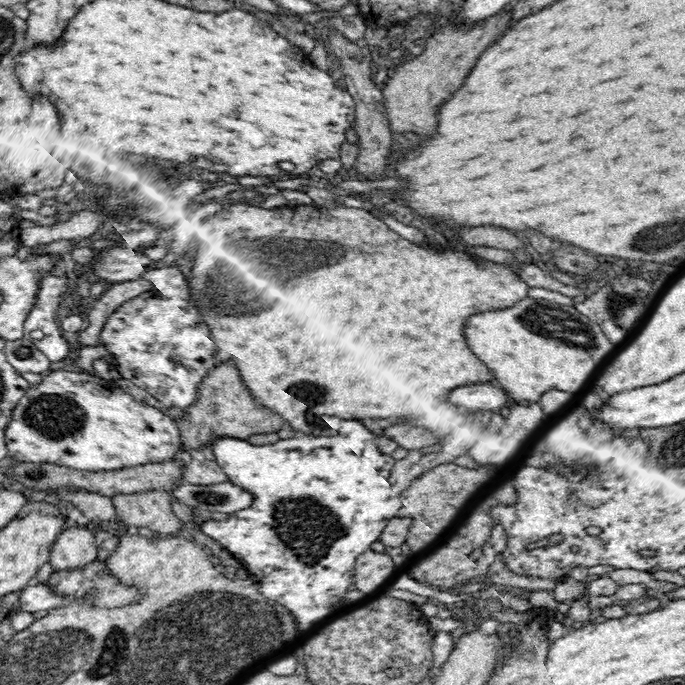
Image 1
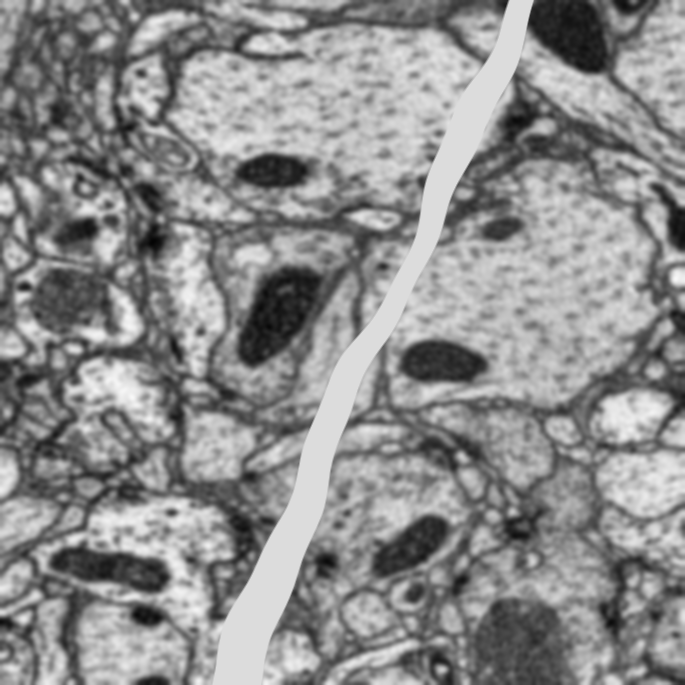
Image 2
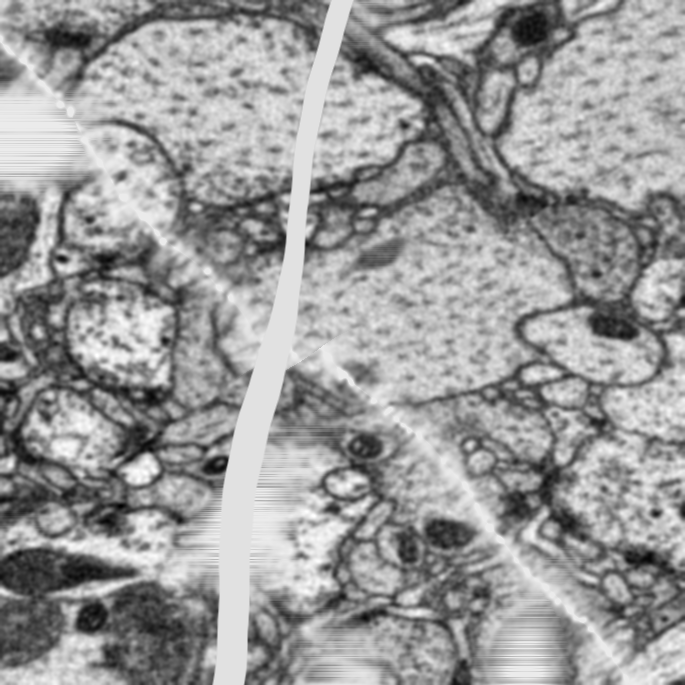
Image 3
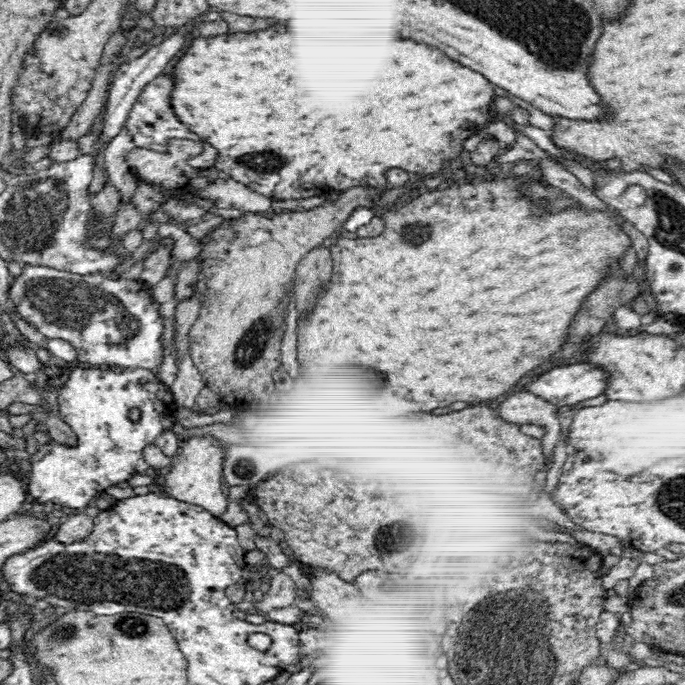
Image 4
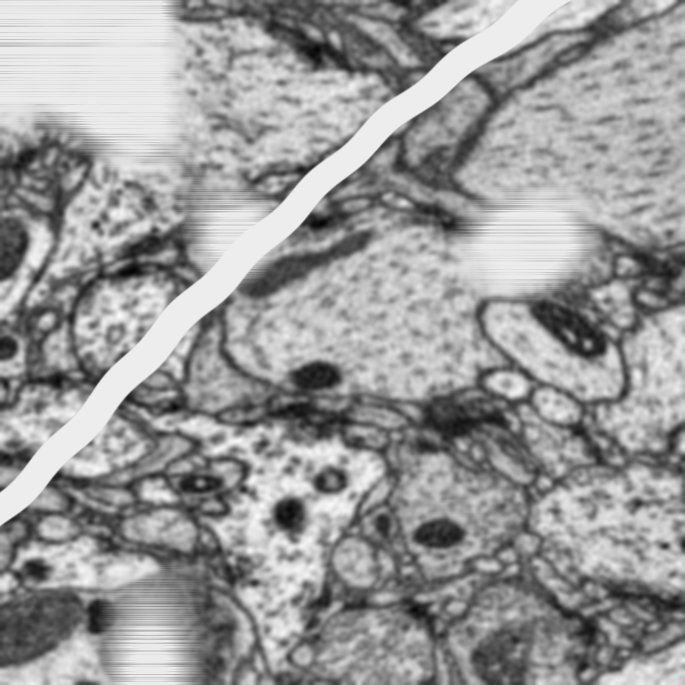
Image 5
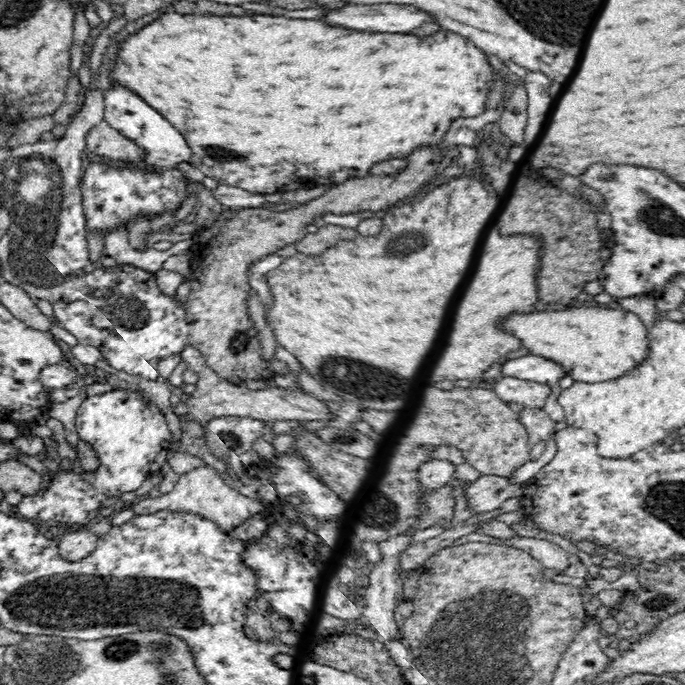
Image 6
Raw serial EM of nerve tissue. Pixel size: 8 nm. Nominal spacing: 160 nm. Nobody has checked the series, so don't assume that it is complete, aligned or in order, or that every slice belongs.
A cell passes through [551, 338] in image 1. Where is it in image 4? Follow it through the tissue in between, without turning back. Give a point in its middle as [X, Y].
[640, 368]

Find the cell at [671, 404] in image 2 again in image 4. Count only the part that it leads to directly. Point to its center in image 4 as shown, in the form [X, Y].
[567, 386]

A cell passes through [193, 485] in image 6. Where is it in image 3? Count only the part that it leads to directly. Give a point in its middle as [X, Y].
[186, 498]

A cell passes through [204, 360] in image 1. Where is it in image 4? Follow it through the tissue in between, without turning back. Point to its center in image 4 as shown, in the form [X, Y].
[111, 323]

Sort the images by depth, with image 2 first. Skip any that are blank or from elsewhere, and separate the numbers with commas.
2, 4, 6, 3, 5, 1

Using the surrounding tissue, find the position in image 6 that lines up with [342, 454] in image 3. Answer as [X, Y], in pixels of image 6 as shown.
[313, 443]

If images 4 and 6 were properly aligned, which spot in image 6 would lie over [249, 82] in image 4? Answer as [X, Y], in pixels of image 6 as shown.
[225, 70]

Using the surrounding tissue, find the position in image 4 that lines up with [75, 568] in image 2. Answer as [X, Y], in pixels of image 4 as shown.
[80, 581]

